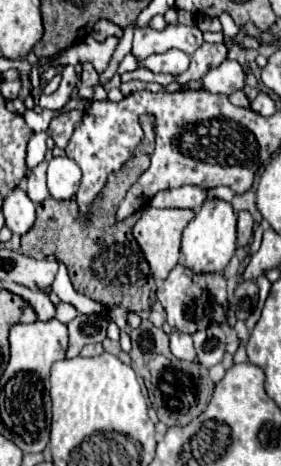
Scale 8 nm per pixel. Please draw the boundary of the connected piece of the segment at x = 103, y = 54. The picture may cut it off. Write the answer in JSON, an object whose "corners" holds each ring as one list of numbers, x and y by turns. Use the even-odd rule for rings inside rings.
{"corners":[[86,36,84,40,80,40,74,46,70,46,68,52,62,54,60,58,56,58,52,64,54,66,56,64,64,64,64,66,72,64,72,66,76,66,78,62,86,62,88,60,88,62,94,64,94,68,98,72,102,72,106,68,106,64,108,64,108,58,110,58,111,37,115,36,108,37,104,42,97,42,92,36]]}

